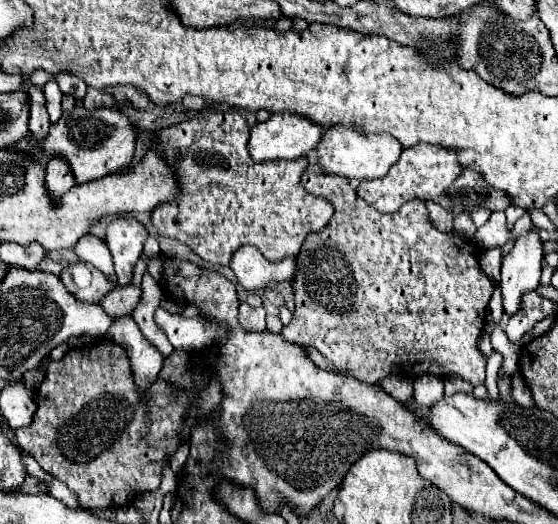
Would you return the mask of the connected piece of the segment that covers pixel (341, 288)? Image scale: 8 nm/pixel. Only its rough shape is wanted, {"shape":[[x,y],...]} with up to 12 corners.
{"shape":[[348,179],[296,255],[282,339],[372,385],[484,383],[496,283],[422,199]]}

